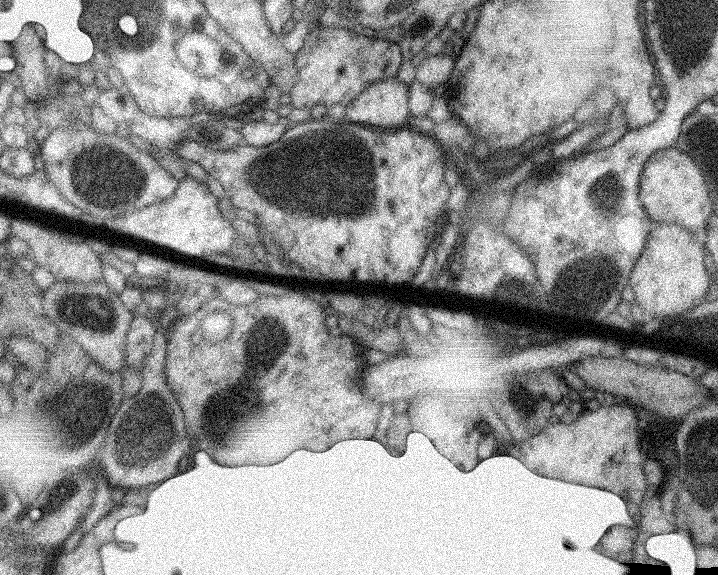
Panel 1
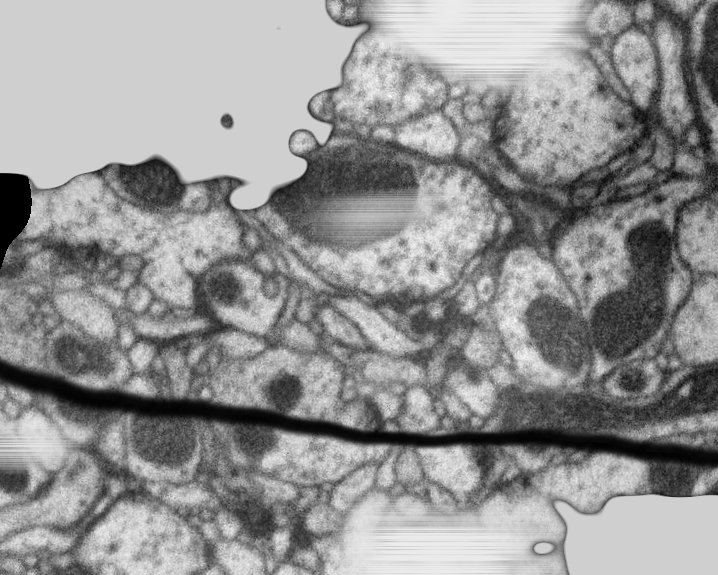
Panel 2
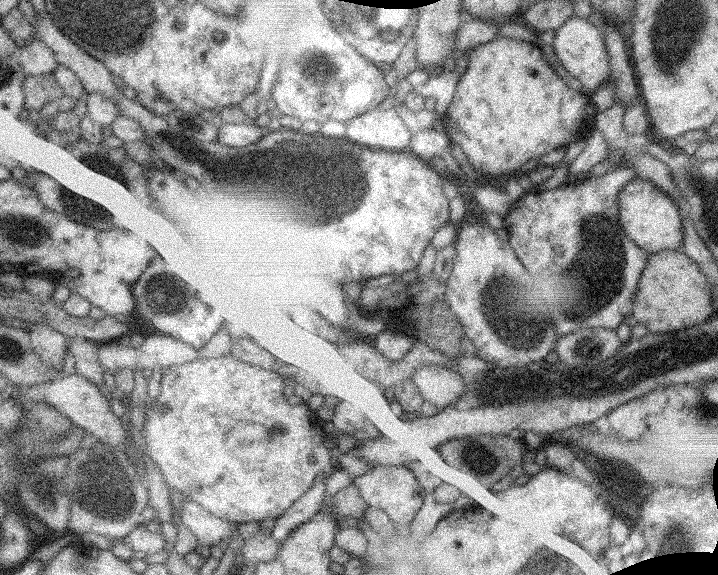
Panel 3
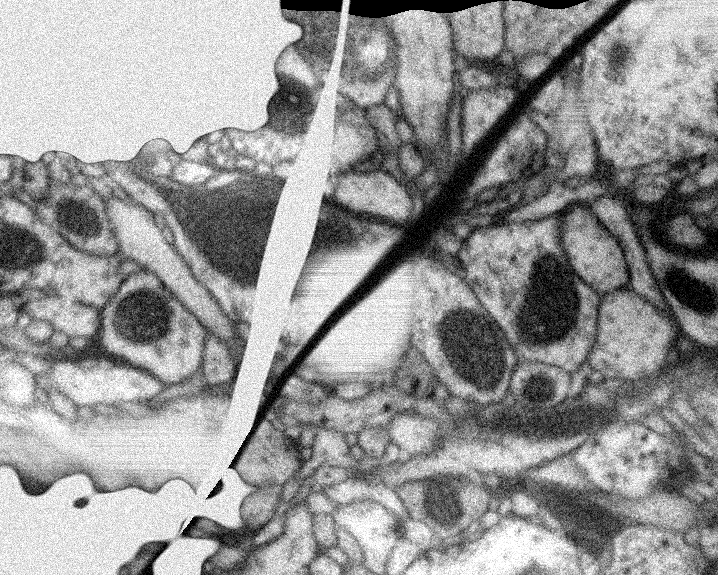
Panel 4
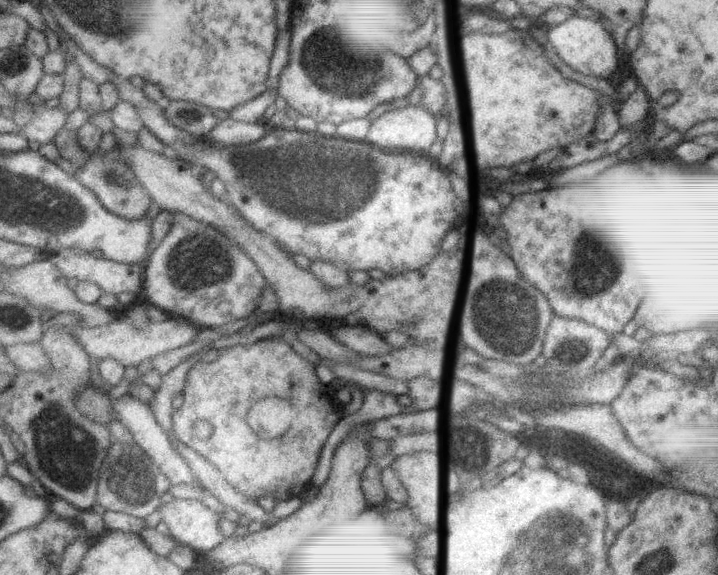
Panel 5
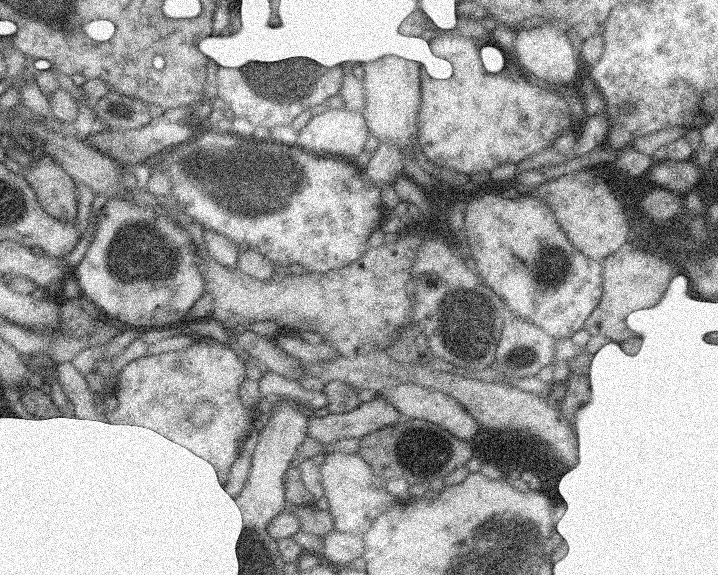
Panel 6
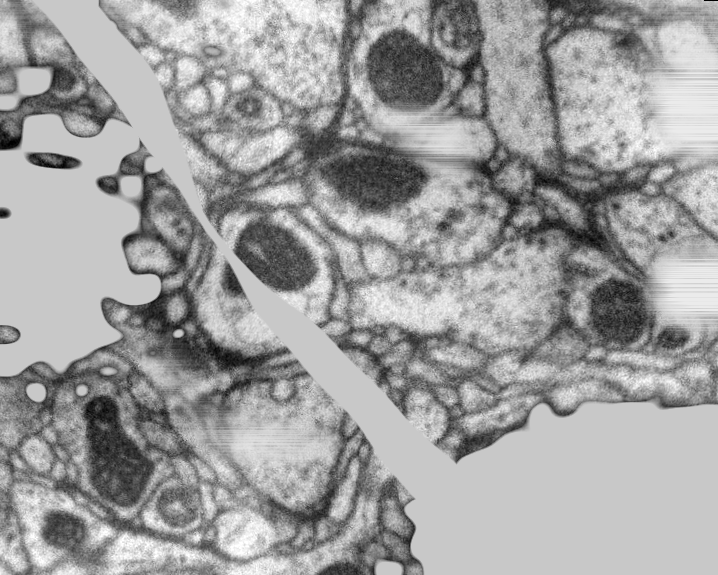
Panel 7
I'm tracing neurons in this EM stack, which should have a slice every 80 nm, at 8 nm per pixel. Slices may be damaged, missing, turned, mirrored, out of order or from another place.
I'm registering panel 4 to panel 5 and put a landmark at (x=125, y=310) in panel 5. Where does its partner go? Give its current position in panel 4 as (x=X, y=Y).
(x=74, y=354)

